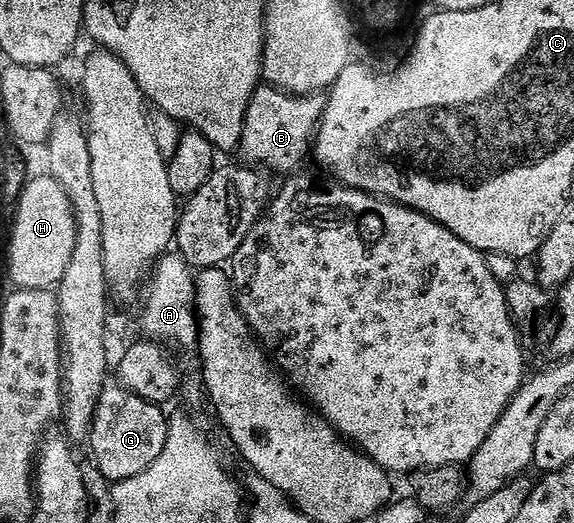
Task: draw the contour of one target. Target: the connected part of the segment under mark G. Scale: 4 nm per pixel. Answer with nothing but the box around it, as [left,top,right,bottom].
[88,380,170,483]

